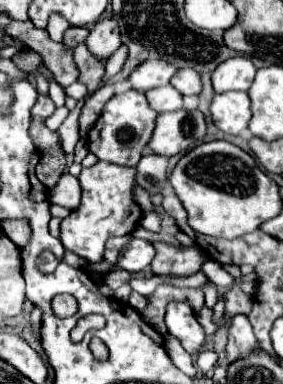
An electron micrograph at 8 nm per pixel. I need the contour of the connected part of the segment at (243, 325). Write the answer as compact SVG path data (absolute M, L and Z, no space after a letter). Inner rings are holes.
M244 314L234 316L232 326L230 326L230 334L228 334L228 346L226 346L226 350L228 350L226 366L240 360L240 358L250 356L258 348L260 348L258 340L254 338L254 332L252 332L248 318Z

